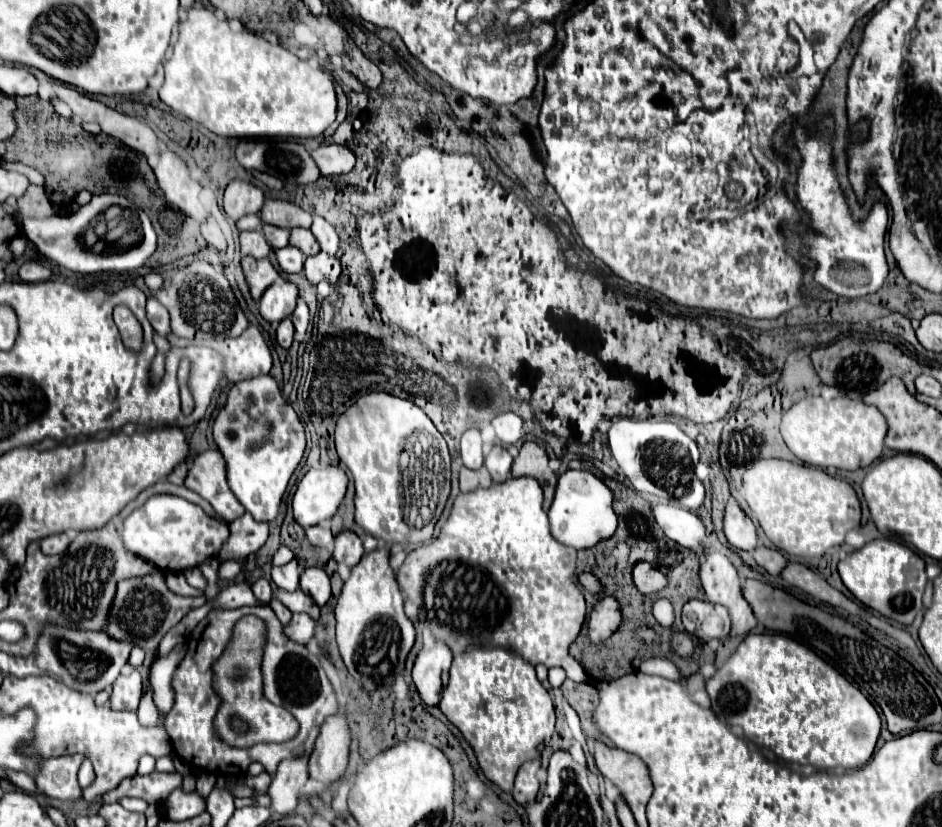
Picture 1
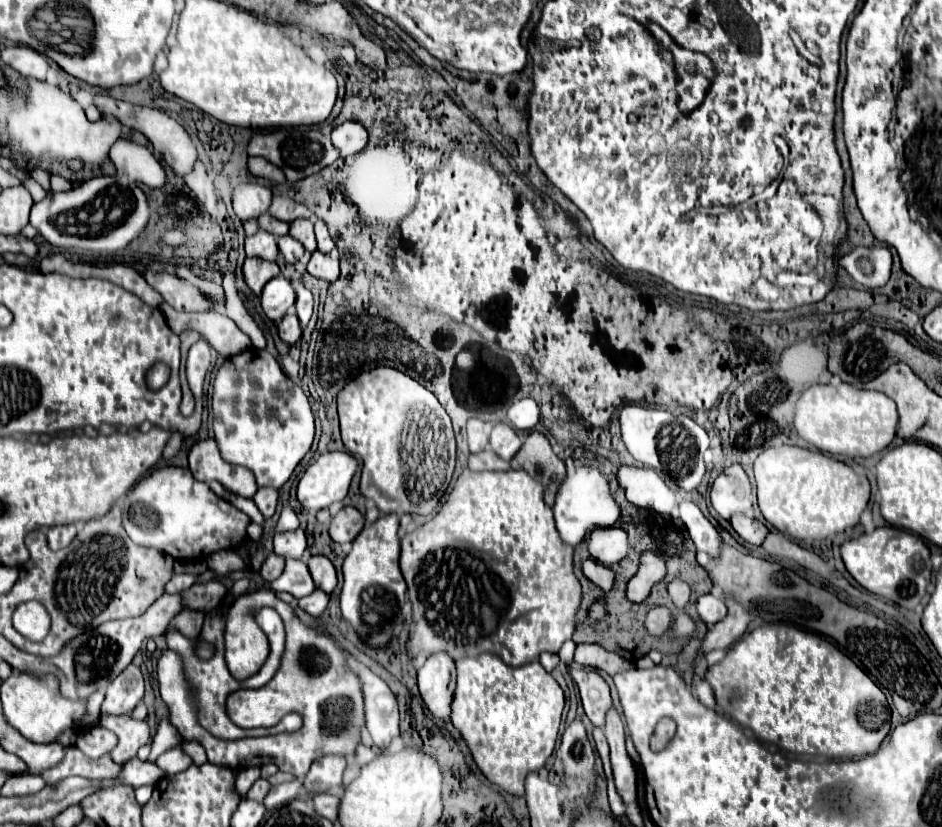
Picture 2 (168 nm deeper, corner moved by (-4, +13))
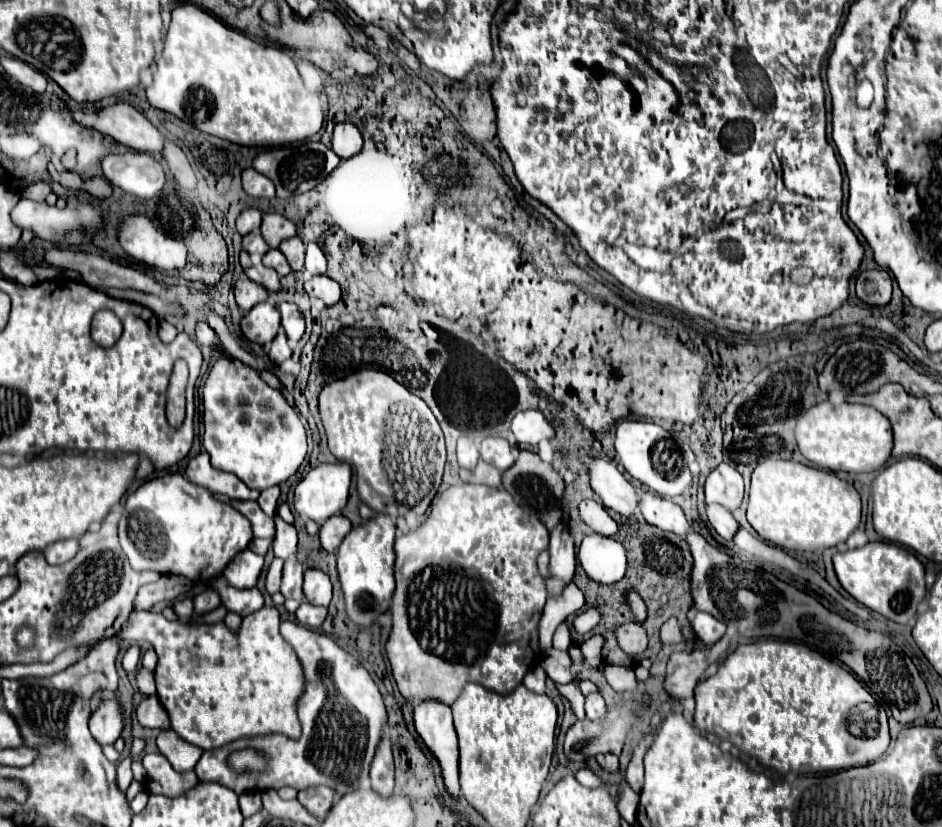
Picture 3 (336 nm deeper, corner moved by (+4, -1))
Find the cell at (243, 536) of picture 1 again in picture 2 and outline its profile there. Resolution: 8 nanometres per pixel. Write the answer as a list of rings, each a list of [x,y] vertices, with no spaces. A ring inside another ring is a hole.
[[[258,489],[258,493],[254,495],[254,501],[258,505],[258,509],[262,509],[262,515],[268,519],[274,515],[274,509],[276,509],[276,503],[278,503],[278,489]]]

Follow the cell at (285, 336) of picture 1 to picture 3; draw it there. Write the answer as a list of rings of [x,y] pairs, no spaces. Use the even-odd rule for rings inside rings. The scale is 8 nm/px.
[[[280,329],[276,339],[272,341],[272,347],[270,347],[270,353],[268,357],[274,361],[274,363],[282,363],[284,359],[288,359],[292,355],[292,349],[288,347],[288,339],[286,339],[286,333]]]

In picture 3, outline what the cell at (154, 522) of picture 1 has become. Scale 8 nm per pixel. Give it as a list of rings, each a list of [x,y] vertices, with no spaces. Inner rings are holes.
[[[168,473],[164,477],[142,483],[132,495],[128,495],[124,513],[118,527],[120,545],[136,571],[158,571],[164,575],[186,575],[192,581],[206,581],[226,569],[236,553],[244,551],[252,541],[250,523],[234,507],[216,501],[204,487],[190,483],[180,473]]]

